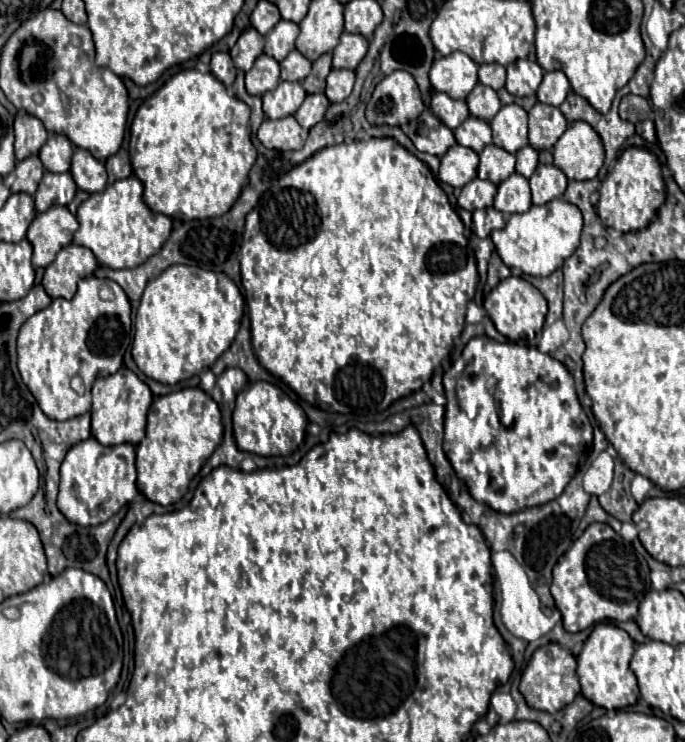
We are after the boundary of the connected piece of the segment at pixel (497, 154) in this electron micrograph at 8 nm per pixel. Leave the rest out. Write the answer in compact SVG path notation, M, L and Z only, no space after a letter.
M485 146L485 150L479 154L479 178L481 180L489 180L493 184L503 182L505 178L509 178L515 172L515 156L501 150L499 146Z

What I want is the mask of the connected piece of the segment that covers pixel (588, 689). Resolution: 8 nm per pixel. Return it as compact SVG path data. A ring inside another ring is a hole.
M599 624L587 638L581 654L577 656L577 674L581 680L581 694L595 706L607 710L619 710L631 706L639 698L639 686L635 674L629 670L629 660L633 656L633 640L625 630L613 624Z

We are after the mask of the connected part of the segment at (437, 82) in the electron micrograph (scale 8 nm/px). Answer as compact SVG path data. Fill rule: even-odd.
M463 52L437 58L429 72L431 86L453 100L465 100L477 84L477 64Z

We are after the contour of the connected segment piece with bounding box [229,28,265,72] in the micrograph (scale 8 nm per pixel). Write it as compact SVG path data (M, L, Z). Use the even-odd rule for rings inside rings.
M249 28L249 30L245 30L241 36L239 36L239 40L237 40L237 44L231 48L231 58L233 58L233 62L235 62L235 66L239 68L239 70L249 70L251 66L253 66L253 62L255 62L255 58L257 56L261 56L261 52L263 52L263 36L255 30L255 28Z

